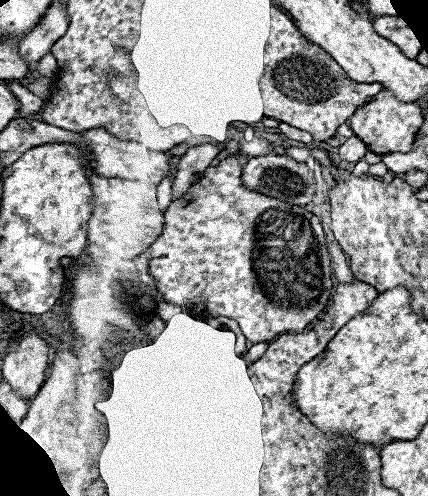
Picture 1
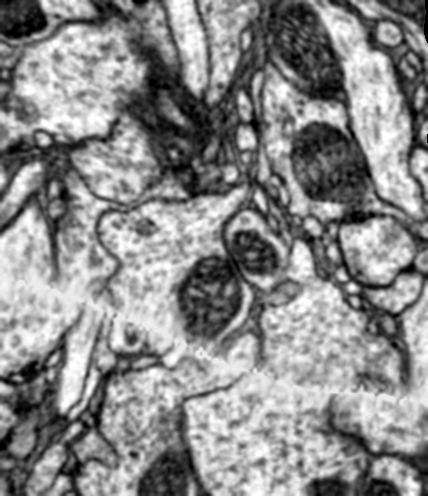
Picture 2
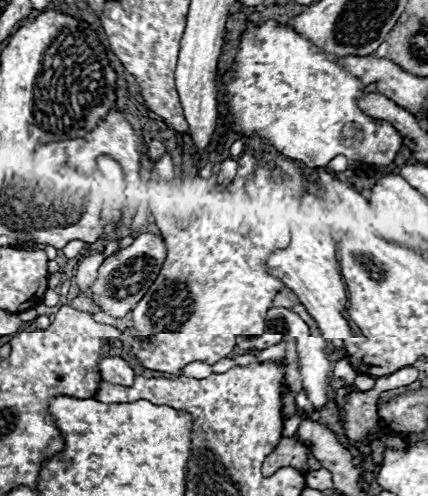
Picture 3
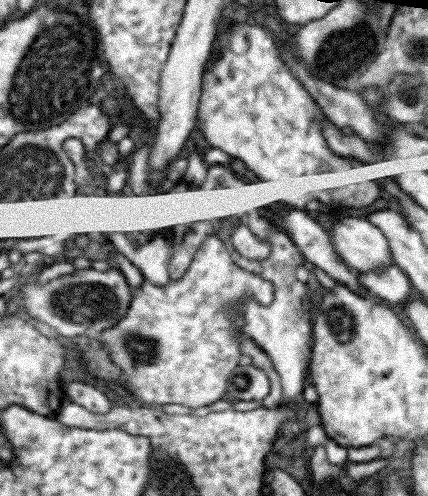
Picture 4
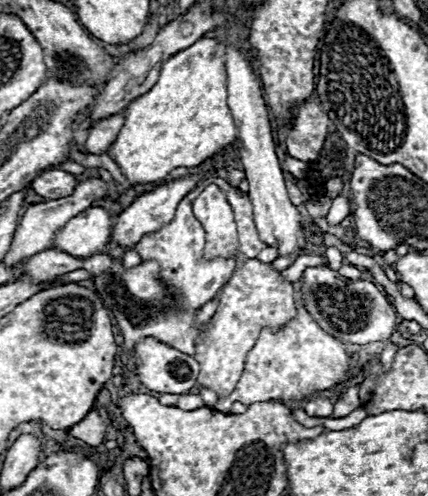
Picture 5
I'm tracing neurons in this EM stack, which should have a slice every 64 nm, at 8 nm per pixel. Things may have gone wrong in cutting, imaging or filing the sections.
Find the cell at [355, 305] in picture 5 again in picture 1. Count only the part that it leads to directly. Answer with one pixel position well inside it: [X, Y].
[287, 179]

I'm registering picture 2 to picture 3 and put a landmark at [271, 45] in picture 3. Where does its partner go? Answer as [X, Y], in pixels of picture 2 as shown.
[109, 28]

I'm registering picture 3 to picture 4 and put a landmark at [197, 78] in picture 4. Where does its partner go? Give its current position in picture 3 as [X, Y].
[213, 80]

